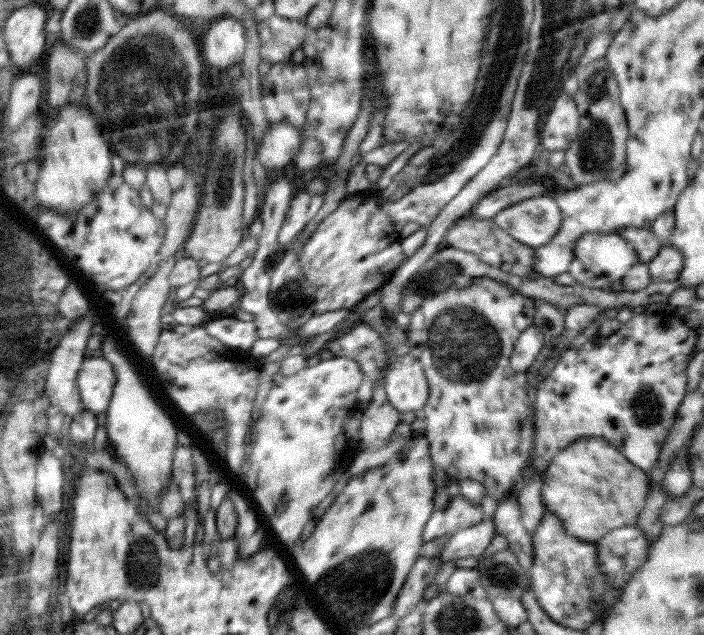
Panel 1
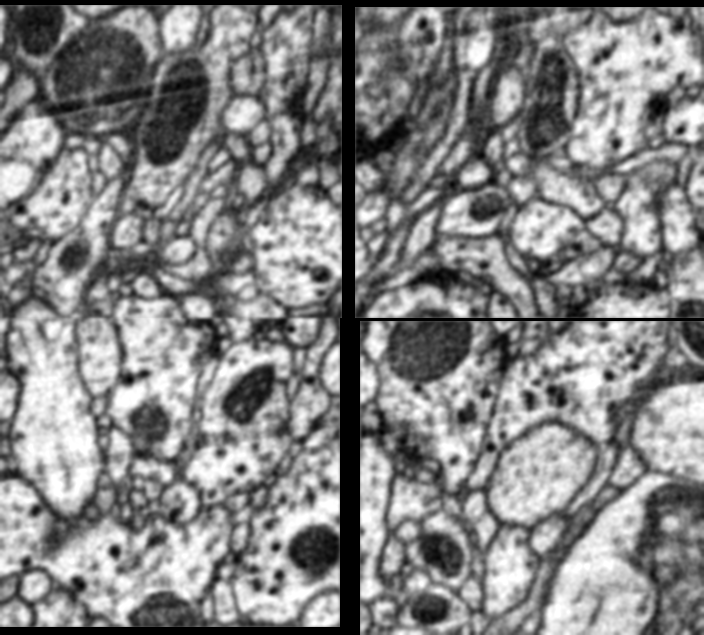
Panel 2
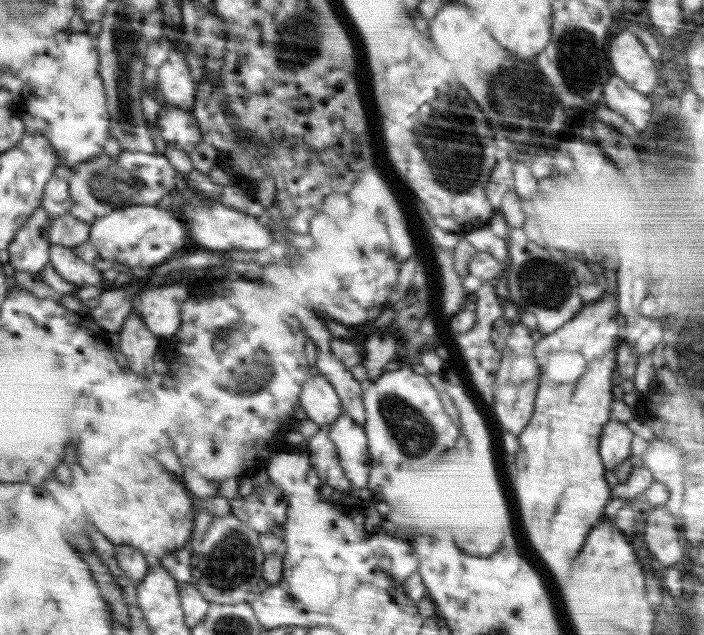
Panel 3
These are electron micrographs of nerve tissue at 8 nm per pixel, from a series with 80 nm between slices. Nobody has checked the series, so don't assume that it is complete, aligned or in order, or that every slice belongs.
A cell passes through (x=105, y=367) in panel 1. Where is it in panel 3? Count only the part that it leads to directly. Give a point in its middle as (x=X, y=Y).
(x=613, y=447)

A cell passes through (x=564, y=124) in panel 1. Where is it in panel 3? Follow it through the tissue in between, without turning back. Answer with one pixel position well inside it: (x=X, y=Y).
(x=176, y=82)

